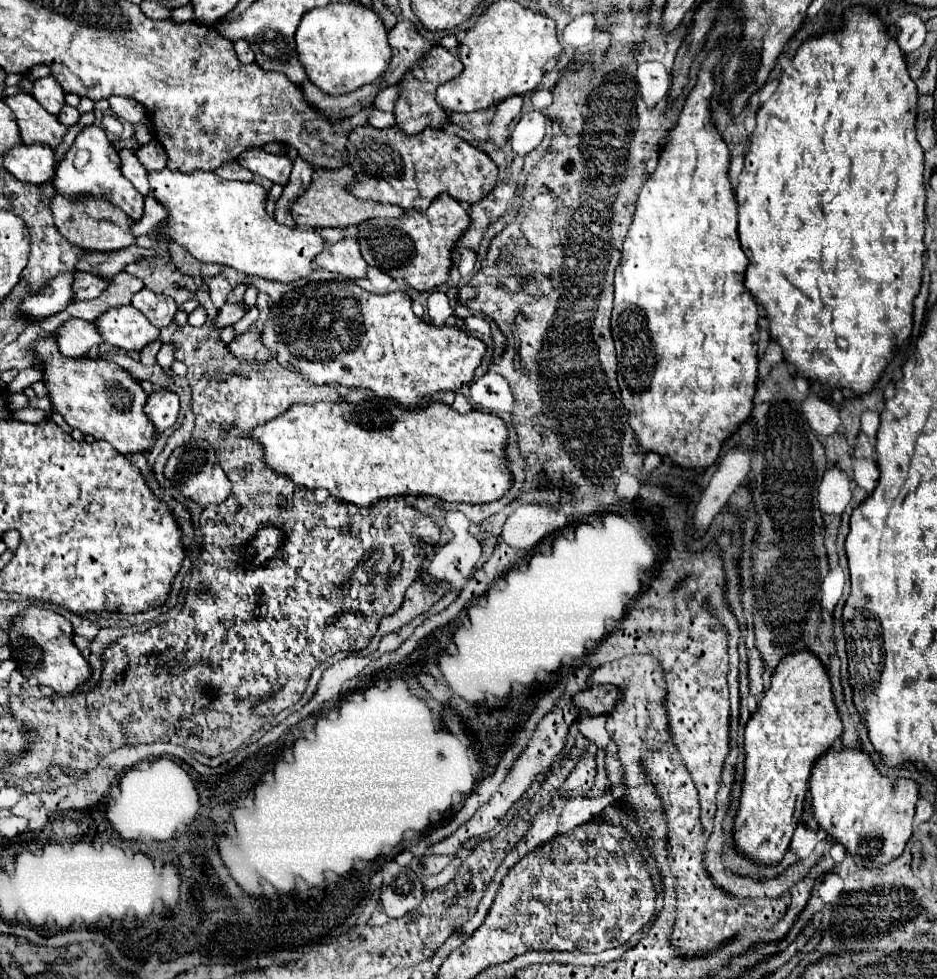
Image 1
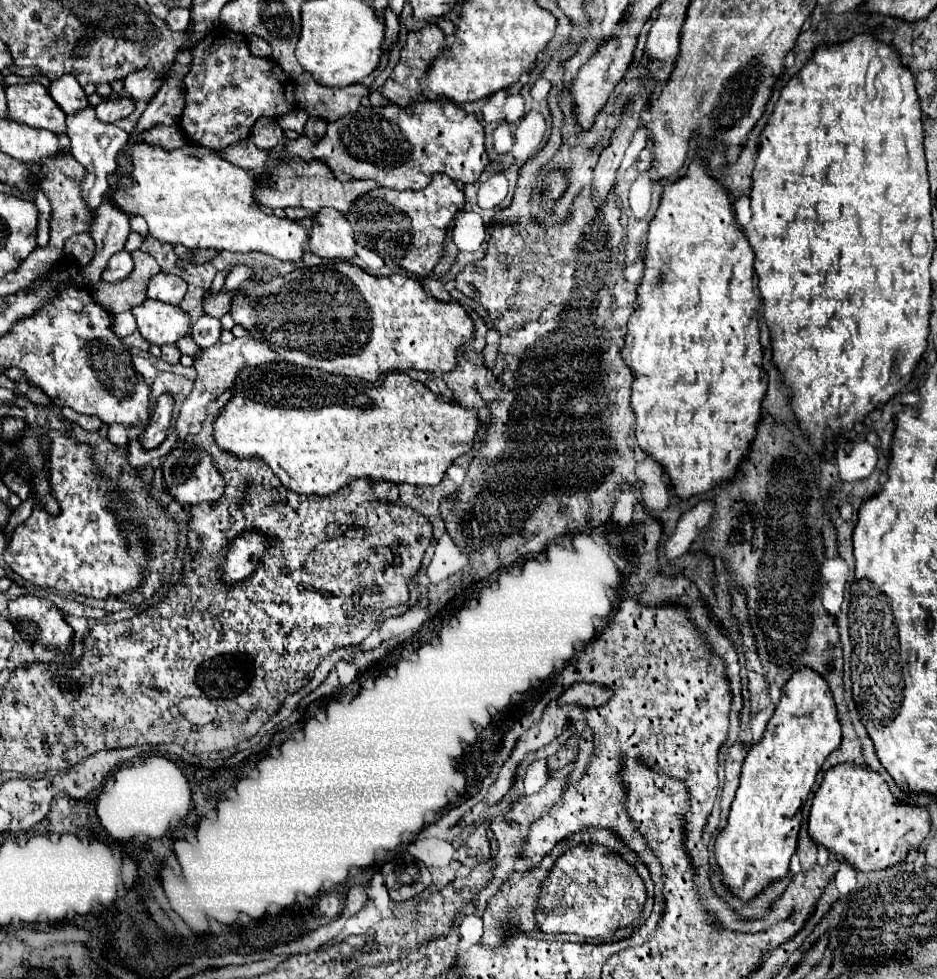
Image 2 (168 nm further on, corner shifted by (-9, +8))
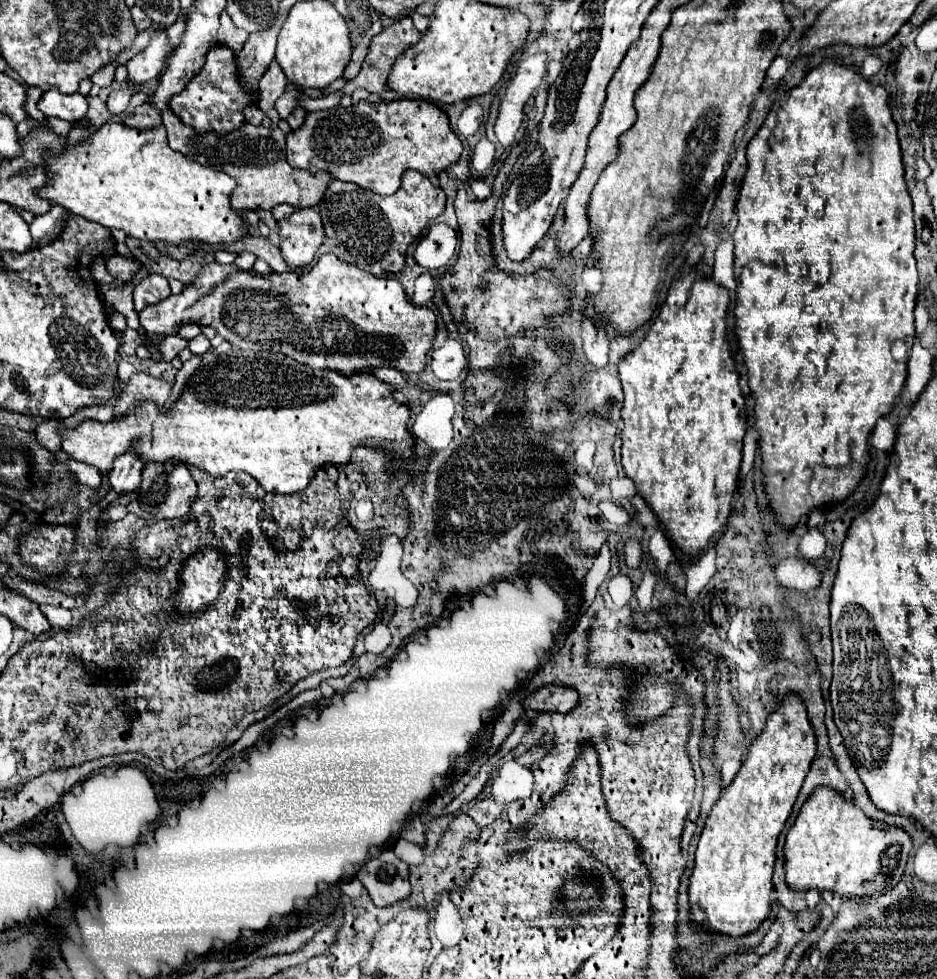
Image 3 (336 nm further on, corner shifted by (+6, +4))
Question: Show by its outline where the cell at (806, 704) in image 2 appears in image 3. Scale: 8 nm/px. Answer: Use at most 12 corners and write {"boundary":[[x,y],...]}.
{"boundary":[[789,695],[713,805],[691,921],[755,931],[817,755]]}

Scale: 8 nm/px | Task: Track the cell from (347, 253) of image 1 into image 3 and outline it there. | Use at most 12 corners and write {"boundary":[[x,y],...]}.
{"boundary":[[315,209],[279,221],[281,255],[303,267],[325,241]]}

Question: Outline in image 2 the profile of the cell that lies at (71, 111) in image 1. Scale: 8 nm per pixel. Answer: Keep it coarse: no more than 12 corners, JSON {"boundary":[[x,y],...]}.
{"boundary":[[66,115],[70,153],[86,167],[82,199],[102,203],[108,173],[128,133],[96,119]]}

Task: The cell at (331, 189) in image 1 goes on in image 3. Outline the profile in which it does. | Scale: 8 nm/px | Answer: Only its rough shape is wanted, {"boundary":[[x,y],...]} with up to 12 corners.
{"boundary":[[163,111],[169,147],[233,179],[235,211],[315,207],[333,181],[285,161],[285,135],[245,123],[197,135]]}

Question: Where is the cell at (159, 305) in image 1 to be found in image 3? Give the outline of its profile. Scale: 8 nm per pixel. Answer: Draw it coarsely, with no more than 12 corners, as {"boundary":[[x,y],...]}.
{"boundary":[[149,275],[133,291],[135,311],[171,295],[161,275]]}

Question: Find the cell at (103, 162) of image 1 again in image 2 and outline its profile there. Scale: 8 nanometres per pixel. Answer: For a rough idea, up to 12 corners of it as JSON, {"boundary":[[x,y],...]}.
{"boundary":[[130,97],[108,99],[96,107],[104,123],[130,117]]}

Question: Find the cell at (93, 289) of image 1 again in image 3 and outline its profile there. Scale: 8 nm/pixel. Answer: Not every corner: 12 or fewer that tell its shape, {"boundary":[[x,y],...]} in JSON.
{"boundary":[[113,255],[105,261],[113,279],[127,281],[139,267],[137,261]]}

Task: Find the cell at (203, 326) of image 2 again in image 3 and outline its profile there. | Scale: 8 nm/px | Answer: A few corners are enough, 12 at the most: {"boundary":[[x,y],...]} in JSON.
{"boundary":[[171,335],[163,341],[159,351],[163,361],[171,361],[189,347],[187,339]]}

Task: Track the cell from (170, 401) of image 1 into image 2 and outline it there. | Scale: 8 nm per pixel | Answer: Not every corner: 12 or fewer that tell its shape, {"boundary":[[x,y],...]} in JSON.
{"boundary":[[172,395],[158,397],[142,449],[156,449],[168,435],[174,409]]}

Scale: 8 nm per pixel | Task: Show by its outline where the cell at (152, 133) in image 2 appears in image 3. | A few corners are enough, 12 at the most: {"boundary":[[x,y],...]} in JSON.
{"boundary":[[149,103],[135,109],[125,125],[139,131],[161,127],[161,113]]}

